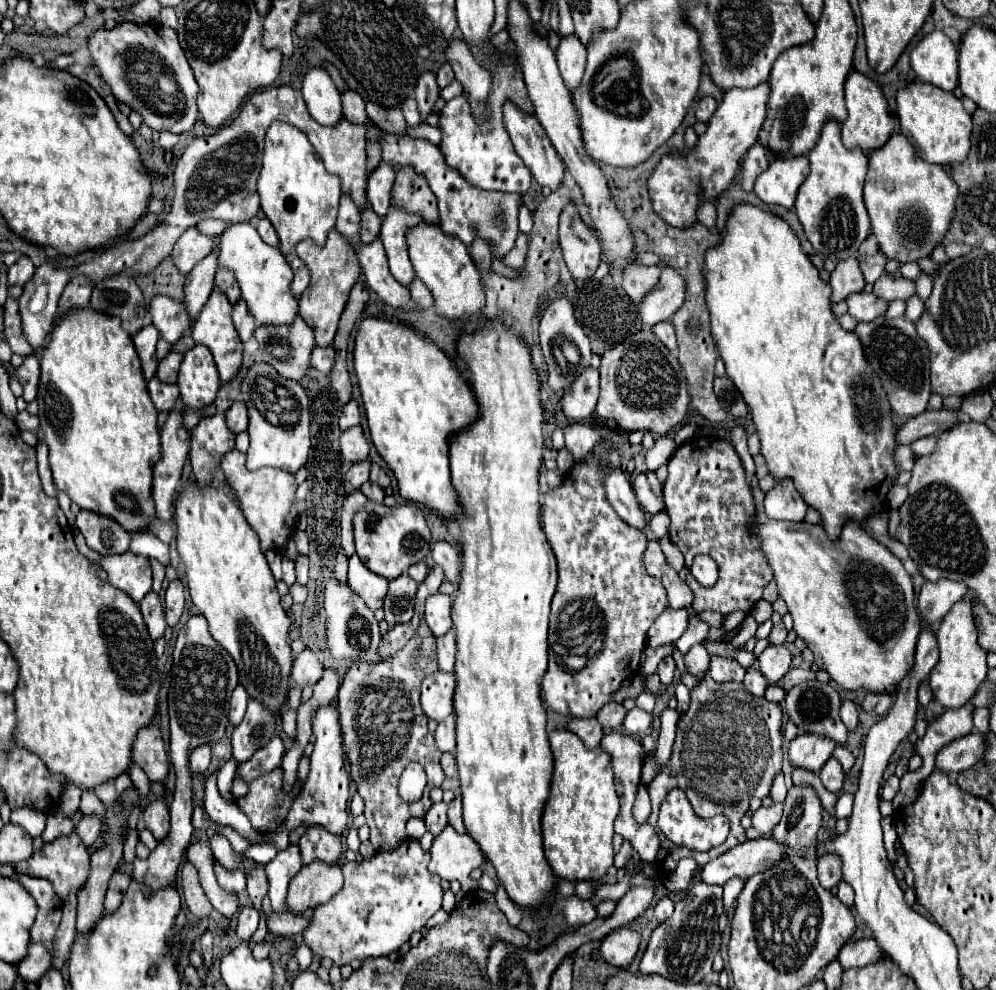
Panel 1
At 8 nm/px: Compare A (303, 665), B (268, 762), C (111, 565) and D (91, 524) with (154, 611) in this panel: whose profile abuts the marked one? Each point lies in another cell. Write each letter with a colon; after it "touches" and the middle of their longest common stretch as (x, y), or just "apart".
A: apart
B: apart
C: touches (144, 596)
D: apart

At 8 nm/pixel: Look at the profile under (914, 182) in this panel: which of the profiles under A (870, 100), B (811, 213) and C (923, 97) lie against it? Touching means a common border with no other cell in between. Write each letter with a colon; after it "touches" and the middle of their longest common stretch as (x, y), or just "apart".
A: touches (881, 145)
B: touches (863, 194)
C: touches (918, 154)

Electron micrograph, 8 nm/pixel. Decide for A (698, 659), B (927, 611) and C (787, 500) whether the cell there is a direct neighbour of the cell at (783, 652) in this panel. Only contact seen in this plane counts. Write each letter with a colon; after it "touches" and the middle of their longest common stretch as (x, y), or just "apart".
A: apart
B: apart
C: apart

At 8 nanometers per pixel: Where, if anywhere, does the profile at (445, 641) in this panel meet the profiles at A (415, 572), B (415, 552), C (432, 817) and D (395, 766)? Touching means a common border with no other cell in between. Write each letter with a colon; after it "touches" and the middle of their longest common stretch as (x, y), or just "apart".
A: apart
B: apart
C: apart
D: touches (436, 654)

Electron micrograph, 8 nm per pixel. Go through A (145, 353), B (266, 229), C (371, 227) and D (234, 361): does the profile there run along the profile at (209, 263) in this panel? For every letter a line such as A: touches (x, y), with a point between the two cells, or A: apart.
A: apart
B: apart
C: apart
D: touches (203, 305)

